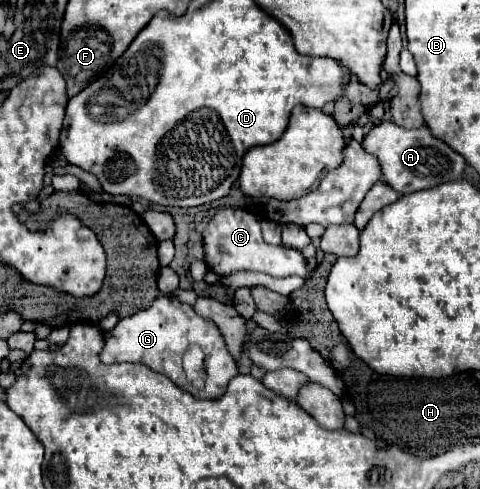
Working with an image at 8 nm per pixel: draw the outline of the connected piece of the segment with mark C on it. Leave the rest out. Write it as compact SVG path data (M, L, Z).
M233 208L219 210L209 220L209 224L203 232L203 246L205 246L207 266L223 278L227 278L235 272L263 272L273 278L287 278L287 276L307 278L313 272L307 258L299 250L267 244L261 236L259 218L249 210L233 210Z

